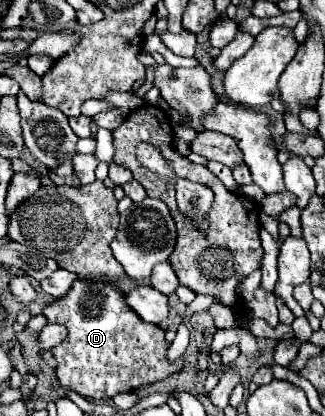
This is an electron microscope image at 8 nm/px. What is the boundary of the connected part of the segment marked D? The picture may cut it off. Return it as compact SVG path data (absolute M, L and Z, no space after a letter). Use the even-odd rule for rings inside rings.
M78 280L72 290L56 304L44 308L48 322L64 324L68 336L52 348L56 358L56 376L62 388L88 400L110 400L120 392L132 392L144 384L164 380L184 368L184 358L170 366L164 330L142 322L124 302L124 294L112 284Z

